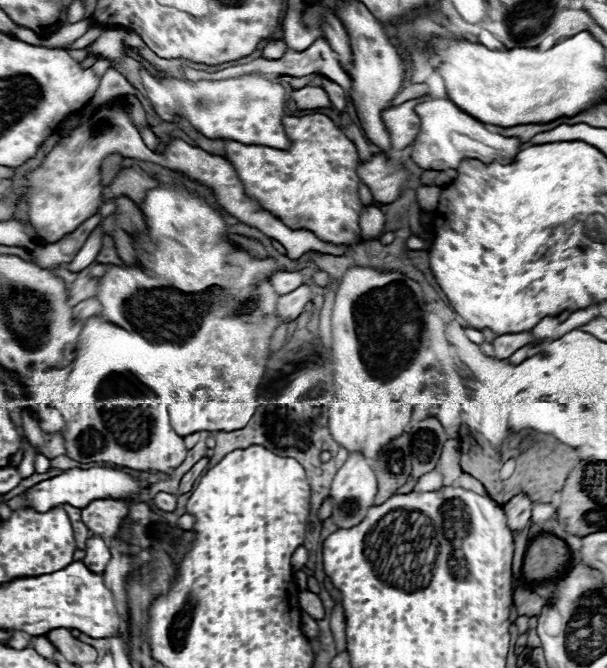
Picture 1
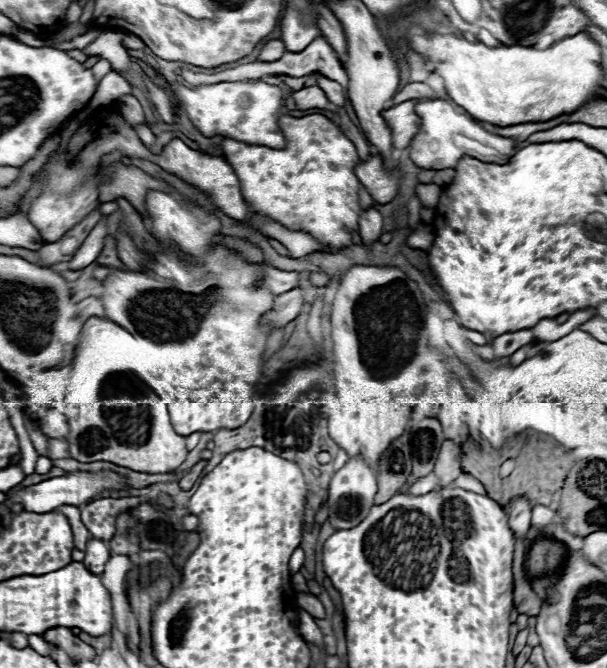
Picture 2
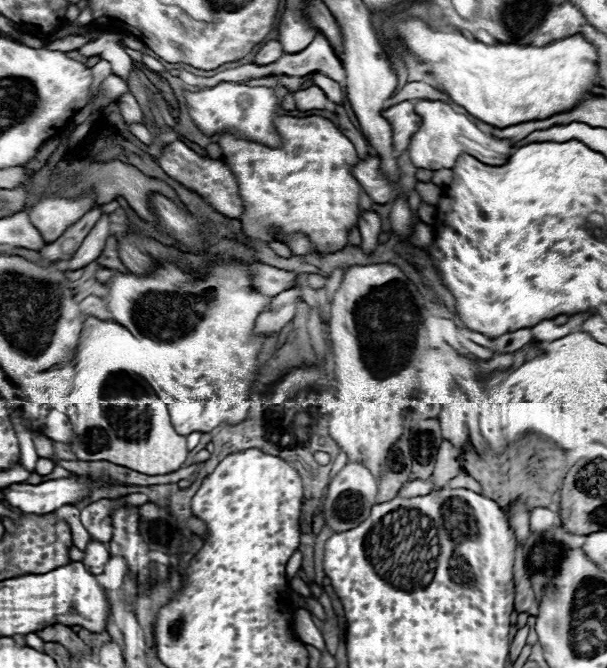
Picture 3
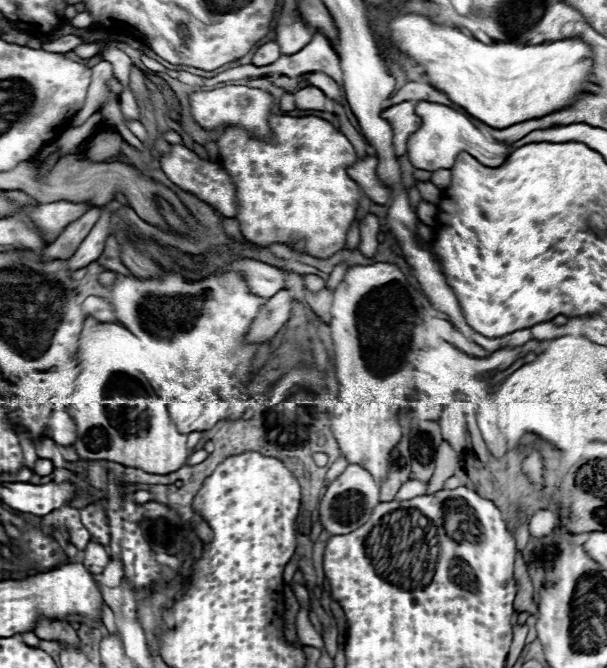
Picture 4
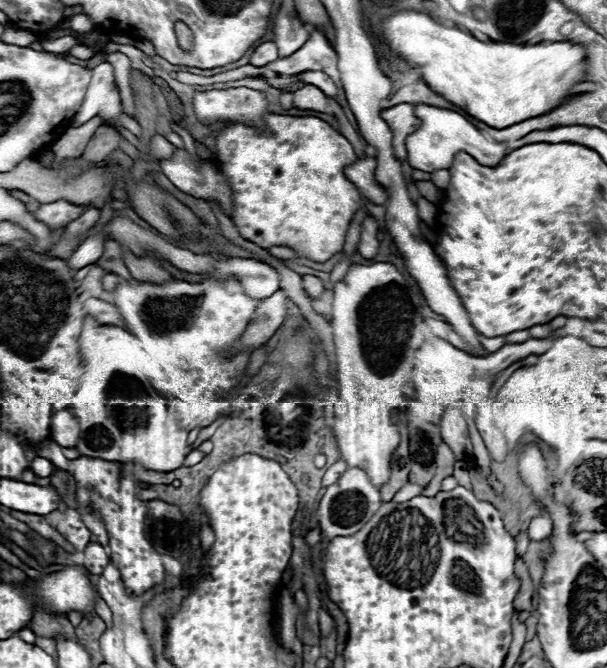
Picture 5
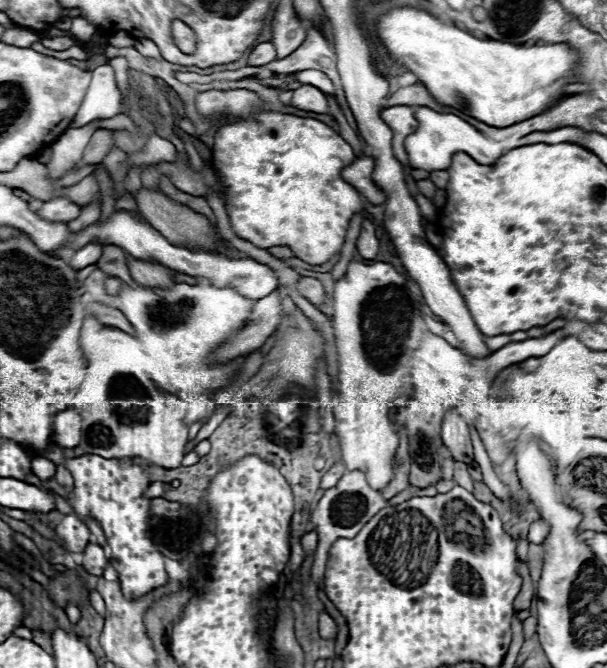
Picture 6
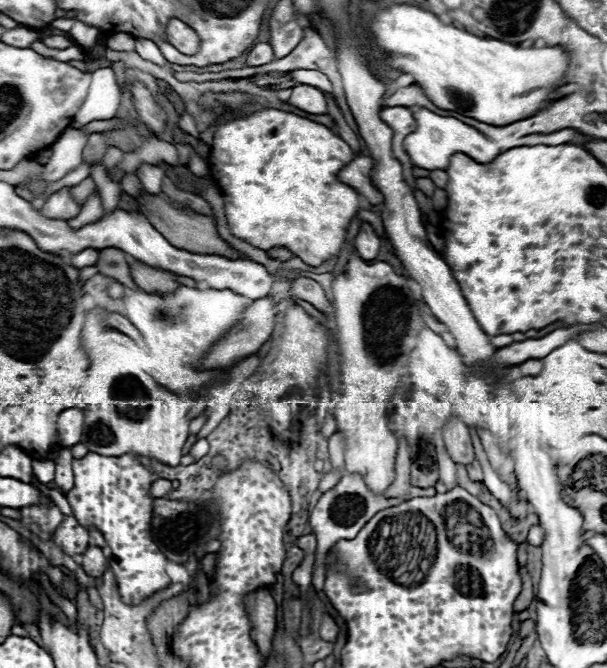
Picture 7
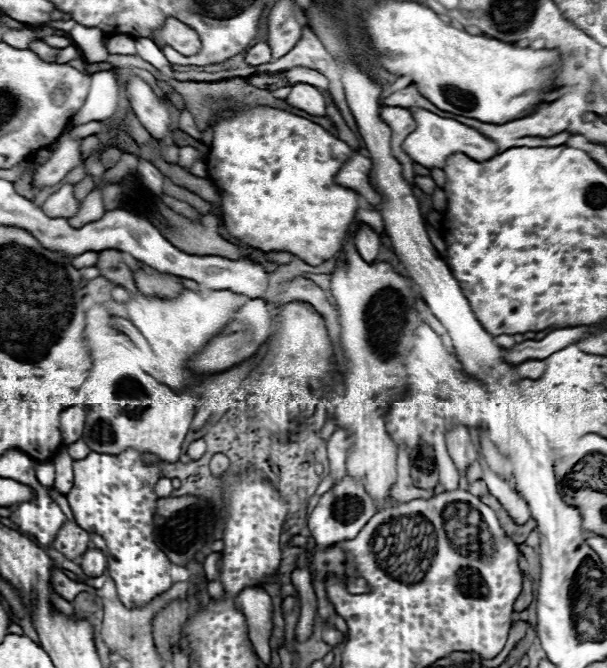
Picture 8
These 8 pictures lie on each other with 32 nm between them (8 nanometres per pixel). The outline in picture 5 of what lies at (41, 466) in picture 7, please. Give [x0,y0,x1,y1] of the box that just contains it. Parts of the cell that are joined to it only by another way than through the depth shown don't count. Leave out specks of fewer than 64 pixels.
[32,458,54,478]

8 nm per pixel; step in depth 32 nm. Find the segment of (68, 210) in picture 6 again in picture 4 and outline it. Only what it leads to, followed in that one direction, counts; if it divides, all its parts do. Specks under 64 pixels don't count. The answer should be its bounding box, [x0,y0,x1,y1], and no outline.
[30,200,92,242]

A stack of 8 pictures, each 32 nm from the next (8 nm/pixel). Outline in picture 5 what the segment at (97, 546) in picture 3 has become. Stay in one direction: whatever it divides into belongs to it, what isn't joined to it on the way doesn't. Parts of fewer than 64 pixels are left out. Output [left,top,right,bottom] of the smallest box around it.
[84,542,110,574]

